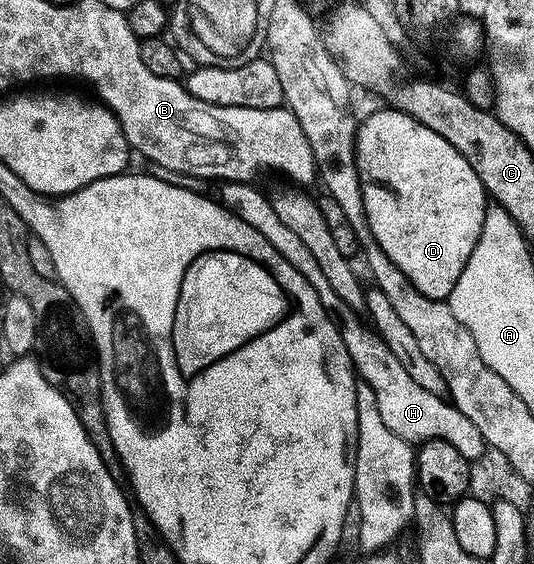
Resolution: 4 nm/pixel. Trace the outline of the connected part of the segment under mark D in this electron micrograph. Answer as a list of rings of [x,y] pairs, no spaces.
[[[382,110],[358,124],[355,138],[359,178],[371,232],[381,249],[385,249],[389,261],[393,261],[425,297],[450,300],[457,281],[461,281],[461,273],[465,273],[465,265],[469,265],[469,257],[473,257],[473,249],[479,244],[489,206],[487,190],[483,188],[481,177],[473,173],[473,165],[469,165],[445,137],[399,111]]]

